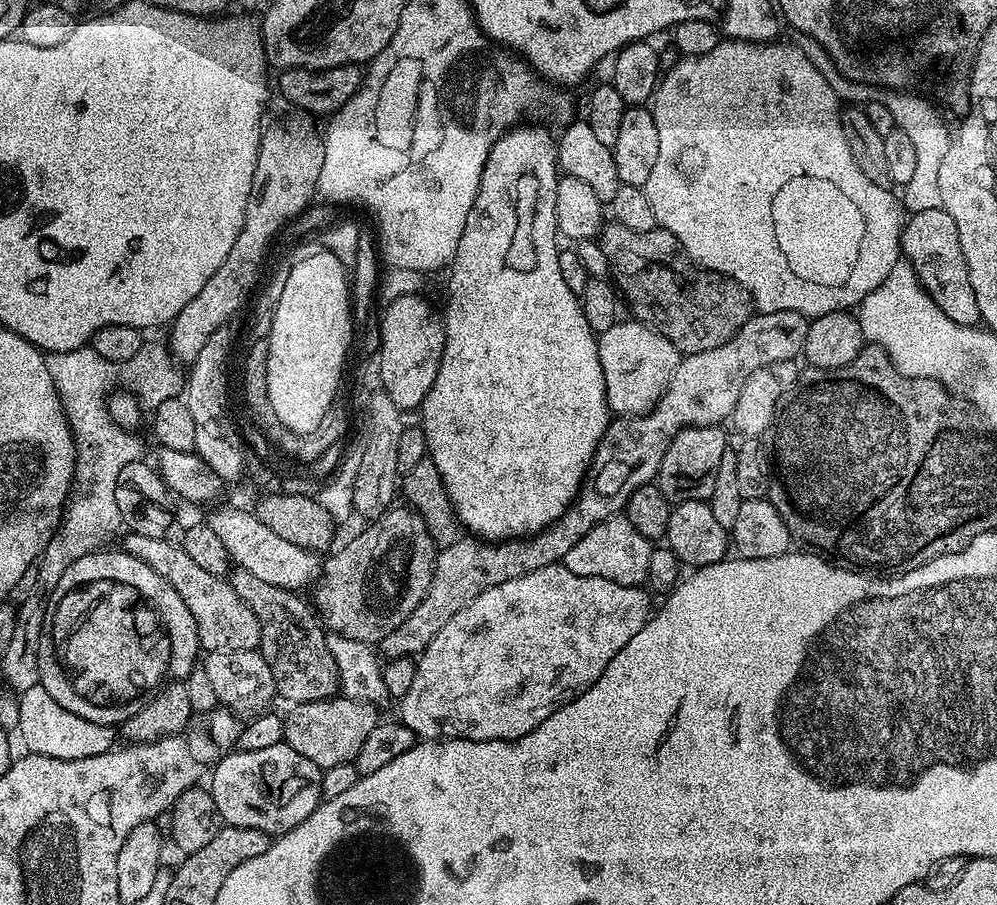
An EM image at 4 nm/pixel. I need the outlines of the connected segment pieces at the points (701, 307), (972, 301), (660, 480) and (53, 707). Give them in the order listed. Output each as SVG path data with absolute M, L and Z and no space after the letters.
M615 222L603 225L599 233L598 242L608 259L611 279L623 297L632 307L631 315L635 319L651 324L657 332L668 337L668 340L682 354L714 350L714 346L722 346L742 330L742 326L753 316L754 305L752 295L738 282L729 276L711 272L708 268L701 268L684 253L684 247L665 228L654 230L626 230L626 226Z
M945 208L913 212L904 221L904 233L900 236L903 259L916 272L916 279L934 298L934 302L950 318L959 324L981 323L978 298L974 298L974 286L970 286L970 274L966 258L962 254L962 242L958 242L958 226Z
M711 424L697 428L683 428L670 442L662 458L655 483L670 502L681 500L708 501L714 494L714 481L718 478L718 466L722 466L722 454L730 451L728 436L723 427Z
M40 685L19 693L17 700L19 726L16 730L31 755L74 761L97 757L98 754L109 752L115 747L116 730L113 725L91 722L90 719L72 714L65 707L59 706Z

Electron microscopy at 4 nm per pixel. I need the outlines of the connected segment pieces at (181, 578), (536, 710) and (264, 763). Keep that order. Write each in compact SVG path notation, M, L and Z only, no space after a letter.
M128 532L125 537L123 551L146 562L154 574L162 574L162 578L166 578L166 582L178 590L178 598L182 598L182 602L186 602L186 610L194 614L194 626L198 630L200 647L205 653L259 649L258 618L254 618L254 610L250 610L250 606L238 598L227 579L202 570L202 566L197 566L190 554L186 554L184 547L170 545L163 538L146 538L146 534L137 532Z
M563 563L542 566L538 570L527 572L522 578L510 578L510 582L502 582L502 586L490 586L490 590L478 594L474 602L458 610L458 614L454 614L454 618L450 618L450 622L446 622L446 626L438 630L435 638L420 653L415 661L416 673L413 674L412 681L409 682L408 689L400 700L399 723L410 726L410 730L414 730L416 737L423 738L425 741L517 740L530 734L530 730L546 722L550 714L554 714L559 708L581 696L604 673L606 666L610 666L610 658L614 658L614 654L618 654L618 650L622 650L622 646L626 646L626 642L630 642L630 638L634 638L634 634L642 630L650 615L647 595L649 596L649 593L643 587L631 588L622 586L618 582L610 582L606 578L583 576L571 572L564 567Z
M283 742L266 746L266 750L233 750L216 761L210 780L211 776L211 796L218 806L221 821L229 828L253 828L269 834L283 834L306 822L322 802L322 769Z

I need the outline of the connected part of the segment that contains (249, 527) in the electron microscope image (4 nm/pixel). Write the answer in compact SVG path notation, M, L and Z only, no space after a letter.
M220 508L210 517L210 523L214 534L222 538L222 546L226 546L229 561L236 568L245 568L250 574L254 574L254 578L262 578L262 582L270 586L289 590L304 590L300 588L306 587L307 584L308 587L315 585L319 580L322 571L321 557L302 546L294 546L294 542L286 542L286 538L281 538L279 534L274 534L274 530L270 530L257 518L255 511L243 512L240 508Z

